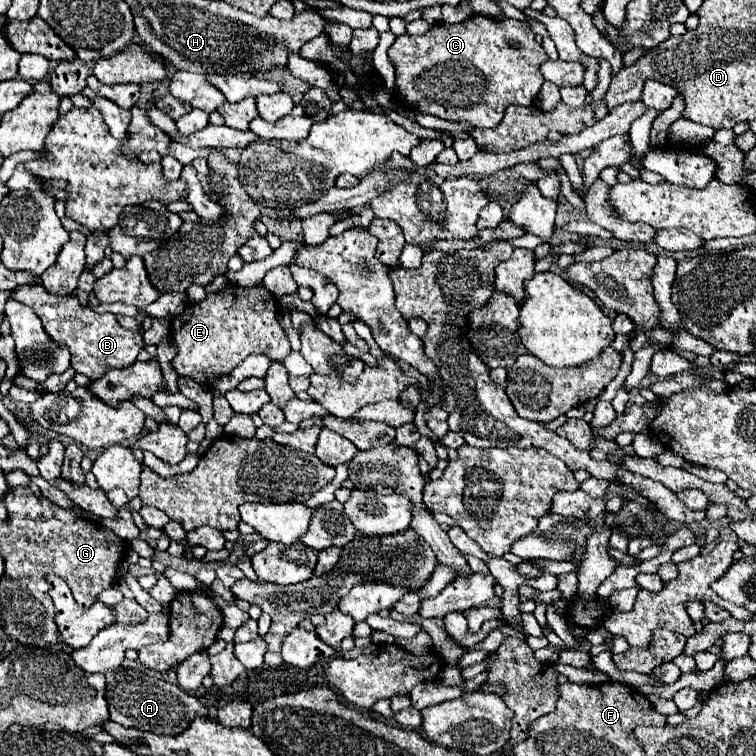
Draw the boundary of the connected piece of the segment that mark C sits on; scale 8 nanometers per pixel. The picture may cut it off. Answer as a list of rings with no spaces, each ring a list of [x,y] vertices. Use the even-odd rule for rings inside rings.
[[[471,16],[459,24],[435,24],[423,36],[403,34],[389,48],[389,58],[397,74],[397,90],[401,98],[427,112],[451,122],[469,122],[475,128],[495,128],[503,118],[507,106],[533,106],[543,86],[539,66],[547,60],[543,46],[535,40],[533,30],[519,20],[493,20],[487,16]]]

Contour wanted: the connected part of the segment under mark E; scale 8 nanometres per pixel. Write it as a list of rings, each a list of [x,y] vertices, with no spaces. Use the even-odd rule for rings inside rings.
[[[229,284],[221,292],[207,294],[205,300],[189,304],[183,314],[171,320],[171,338],[177,346],[177,356],[171,360],[171,366],[183,378],[191,378],[203,386],[213,386],[215,380],[231,374],[231,370],[237,368],[249,354],[263,354],[275,362],[281,362],[289,356],[291,346],[277,316],[279,316],[279,302],[273,296],[273,292],[267,290],[263,284],[257,284],[253,288]]]

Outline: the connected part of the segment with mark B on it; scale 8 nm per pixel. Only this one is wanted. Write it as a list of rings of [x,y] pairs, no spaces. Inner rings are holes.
[[[23,284],[13,290],[13,300],[33,308],[33,312],[43,320],[43,328],[51,338],[63,342],[71,350],[71,366],[93,380],[101,378],[109,368],[121,370],[137,360],[139,350],[145,346],[143,336],[123,328],[113,314],[97,314],[91,308],[79,304],[75,296],[59,298],[45,290],[43,284]]]

